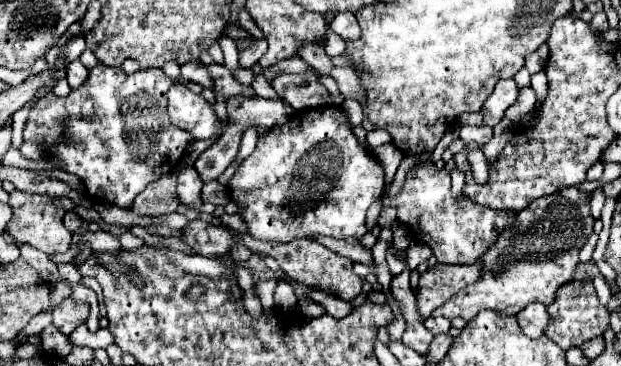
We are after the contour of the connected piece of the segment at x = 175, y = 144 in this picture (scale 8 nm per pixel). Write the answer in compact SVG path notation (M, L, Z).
M97 64L89 70L87 80L79 88L71 90L65 98L49 92L33 104L23 130L23 140L41 146L43 140L55 140L45 146L45 152L49 154L49 158L55 158L63 164L61 170L79 176L89 196L101 196L103 200L119 208L129 208L135 196L149 182L159 178L159 168L171 166L171 162L179 162L181 154L191 142L189 132L173 126L167 116L167 90L175 82L177 80L171 80L161 68L125 74L119 66Z

